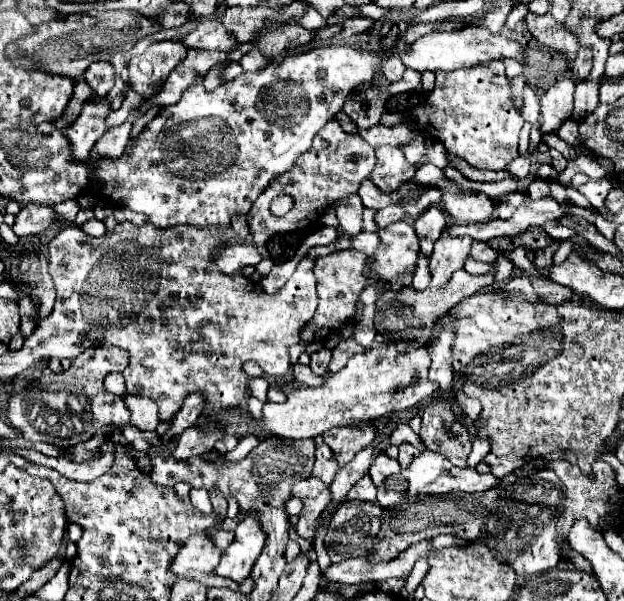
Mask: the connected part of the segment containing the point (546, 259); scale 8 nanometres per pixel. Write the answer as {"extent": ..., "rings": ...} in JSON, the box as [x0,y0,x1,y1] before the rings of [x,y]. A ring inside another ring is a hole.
{"extent":[533,240,559,269],"rings":[[[553,240],[551,242],[551,246],[549,248],[545,248],[545,250],[539,250],[537,254],[535,254],[535,260],[533,260],[534,265],[538,269],[545,269],[551,266],[551,256],[553,256],[553,252],[559,248],[559,240]]]}

